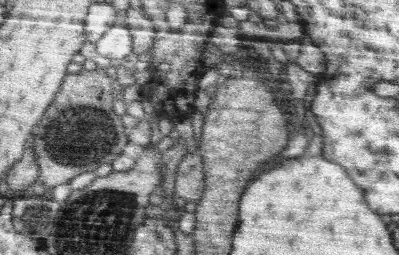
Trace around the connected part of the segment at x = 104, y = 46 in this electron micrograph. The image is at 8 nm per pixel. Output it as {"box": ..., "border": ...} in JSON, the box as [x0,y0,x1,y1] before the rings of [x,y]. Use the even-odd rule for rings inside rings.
{"box":[96,19,132,60],"border":[[[119,19],[96,42],[96,51],[100,56],[115,60],[121,60],[128,56],[132,50],[132,35],[128,25]]]}

